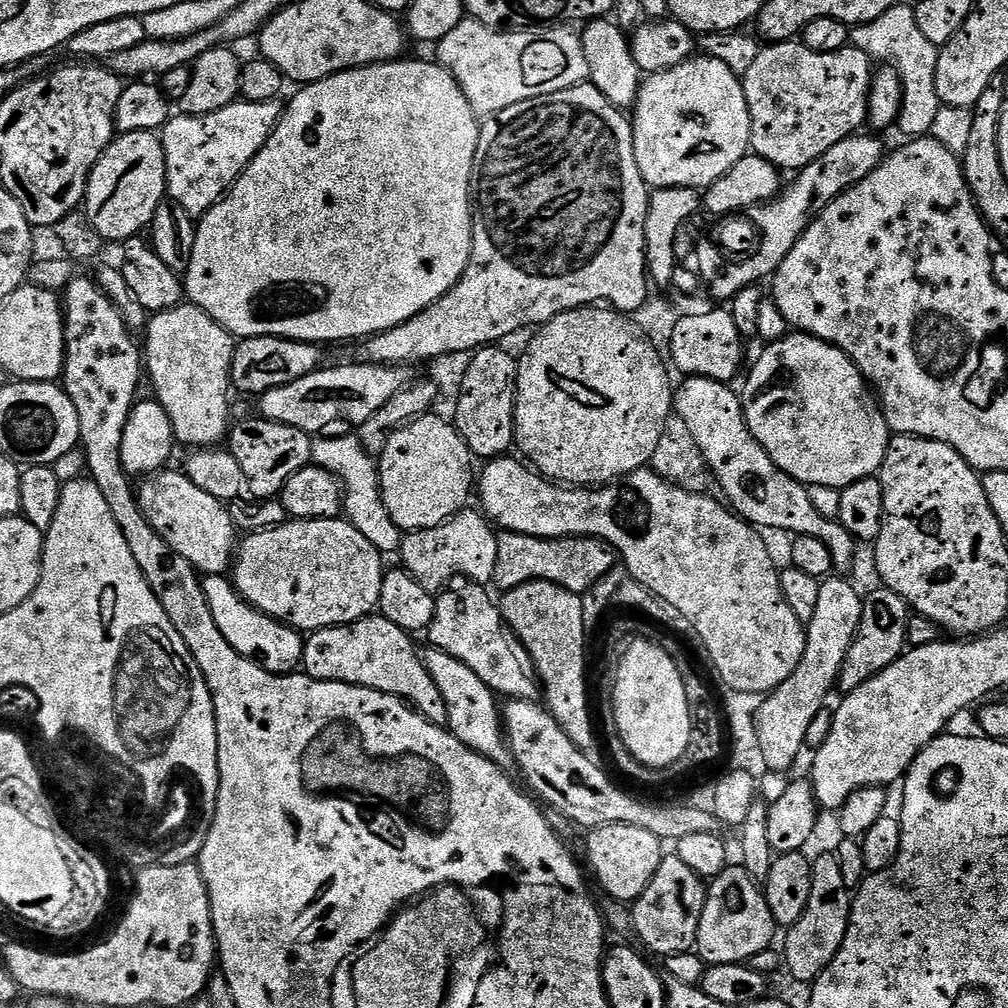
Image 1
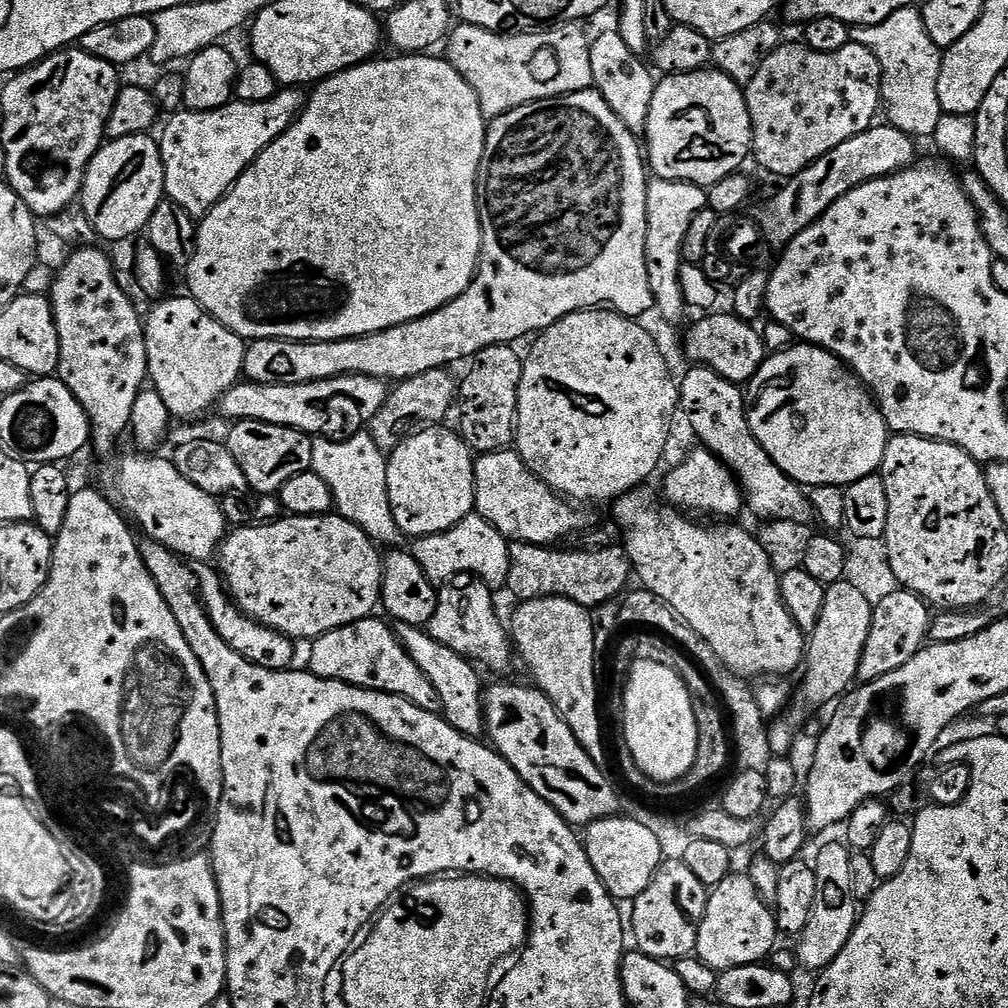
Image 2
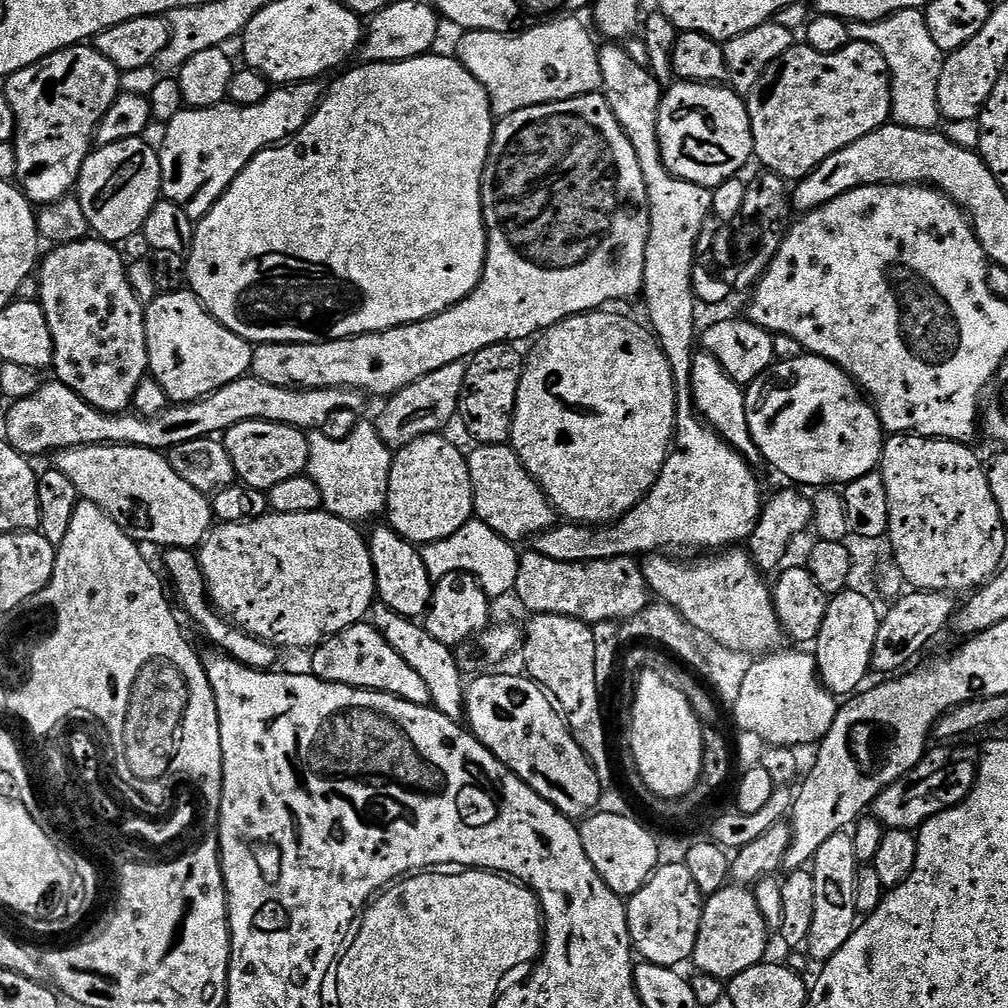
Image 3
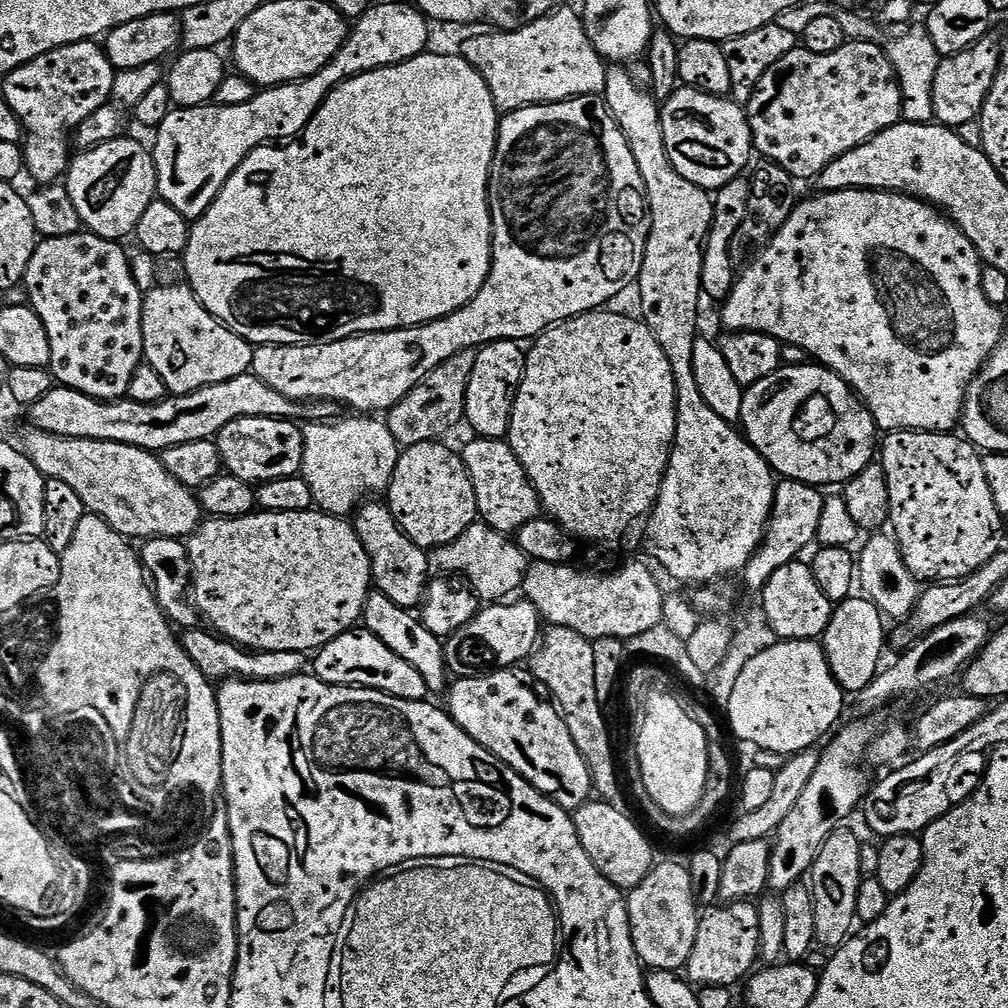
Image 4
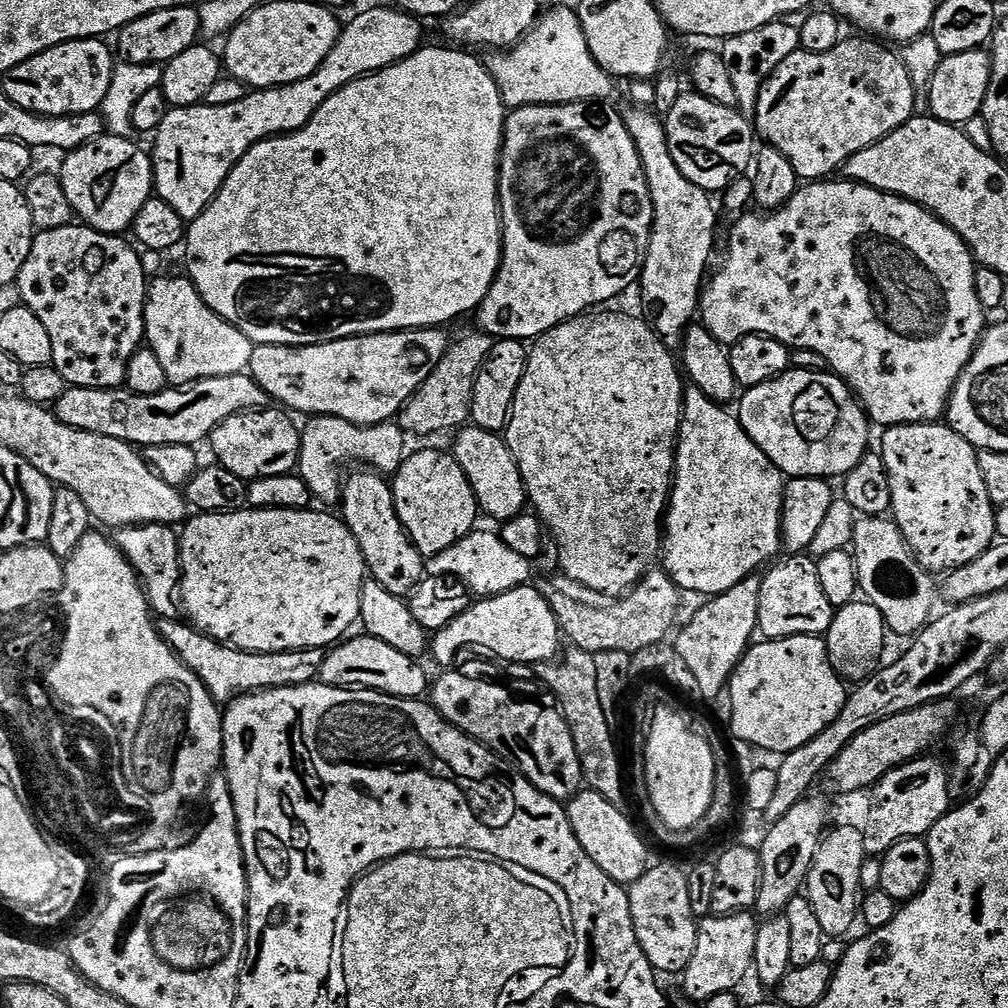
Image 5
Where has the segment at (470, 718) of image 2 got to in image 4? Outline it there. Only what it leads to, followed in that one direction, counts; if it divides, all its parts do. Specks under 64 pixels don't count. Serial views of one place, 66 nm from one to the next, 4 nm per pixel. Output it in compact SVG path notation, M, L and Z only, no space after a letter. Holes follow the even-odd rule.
M373 590L369 592L364 603L362 624L379 640L386 642L386 646L390 646L390 650L394 650L394 654L406 658L406 662L410 662L410 666L414 666L414 670L418 670L418 674L422 674L422 682L426 682L429 693L436 694L436 692L445 691L444 644L441 637L430 634L430 630L426 630L423 619L415 611L398 606L394 602L390 602L390 598L386 598L386 594Z

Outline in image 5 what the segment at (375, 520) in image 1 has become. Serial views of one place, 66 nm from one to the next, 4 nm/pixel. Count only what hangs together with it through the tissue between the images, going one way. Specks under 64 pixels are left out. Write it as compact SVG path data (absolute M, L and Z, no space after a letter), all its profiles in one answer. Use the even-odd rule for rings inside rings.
M314 416L307 421L308 425L303 425L300 434L300 463L298 465L298 474L310 486L313 497L320 500L321 505L332 506L328 504L339 505L342 500L342 477L345 475L344 467L347 464L360 464L356 466L367 466L380 474L394 474L402 466L406 455L404 449L404 440L406 434L400 429L399 423L389 422L386 424L355 424L346 422L337 416Z

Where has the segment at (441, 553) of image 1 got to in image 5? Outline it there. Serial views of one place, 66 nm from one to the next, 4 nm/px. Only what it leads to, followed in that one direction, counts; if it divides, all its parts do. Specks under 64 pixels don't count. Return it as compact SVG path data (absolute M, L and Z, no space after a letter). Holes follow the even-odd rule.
M473 530L466 538L454 542L450 550L442 550L442 554L431 557L426 564L427 575L458 578L476 598L506 594L515 588L525 587L531 581L528 579L532 576L533 561L510 550L510 546L506 546L506 542L502 542L502 538L495 531L480 531Z

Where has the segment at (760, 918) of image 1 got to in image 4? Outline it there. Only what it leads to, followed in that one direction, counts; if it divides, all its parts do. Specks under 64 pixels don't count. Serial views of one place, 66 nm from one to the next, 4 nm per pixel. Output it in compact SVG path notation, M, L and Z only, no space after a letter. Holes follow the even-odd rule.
M724 902L709 907L701 915L698 938L694 938L694 950L686 965L686 976L696 986L731 989L757 967L759 954L757 905L752 902Z

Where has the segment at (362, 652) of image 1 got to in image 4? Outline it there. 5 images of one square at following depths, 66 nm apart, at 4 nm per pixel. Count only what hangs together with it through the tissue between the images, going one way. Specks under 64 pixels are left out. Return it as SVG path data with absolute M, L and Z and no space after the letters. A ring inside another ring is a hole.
M363 626L338 634L338 638L320 647L314 659L316 661L310 664L311 671L327 684L336 684L339 688L369 688L403 700L429 699L430 693L426 682L422 682L422 674Z

